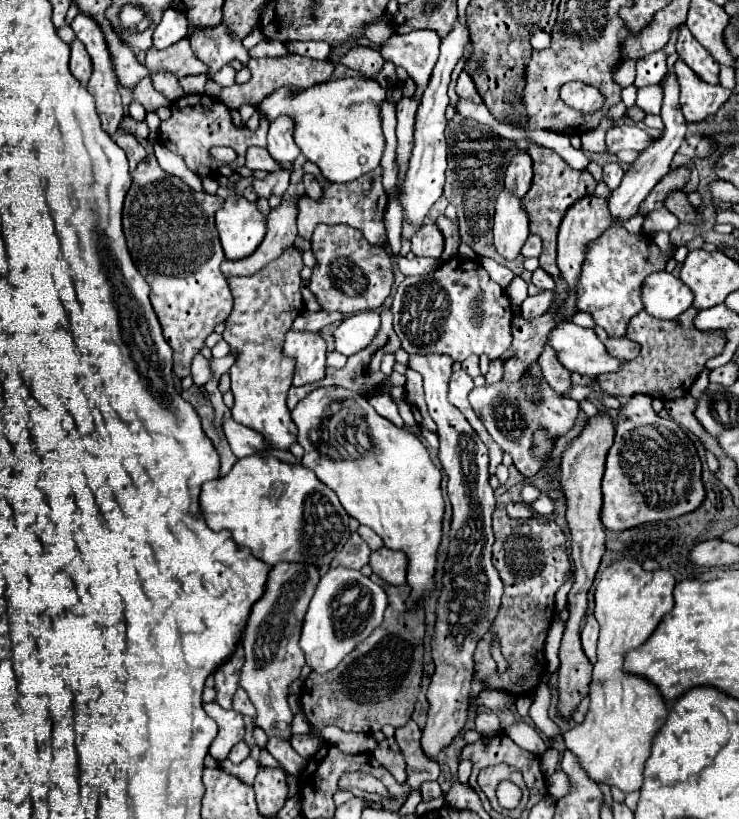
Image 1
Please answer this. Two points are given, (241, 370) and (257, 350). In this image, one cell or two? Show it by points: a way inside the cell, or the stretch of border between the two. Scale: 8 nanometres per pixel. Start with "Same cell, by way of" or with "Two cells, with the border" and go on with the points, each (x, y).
Same cell, by way of (248, 360)

